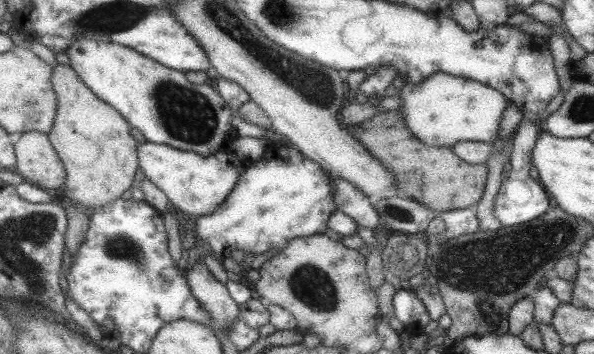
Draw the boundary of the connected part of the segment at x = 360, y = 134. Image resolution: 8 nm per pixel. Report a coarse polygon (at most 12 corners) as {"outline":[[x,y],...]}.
{"outline":[[397,111],[343,127],[436,214],[474,206],[487,164],[425,145]]}

